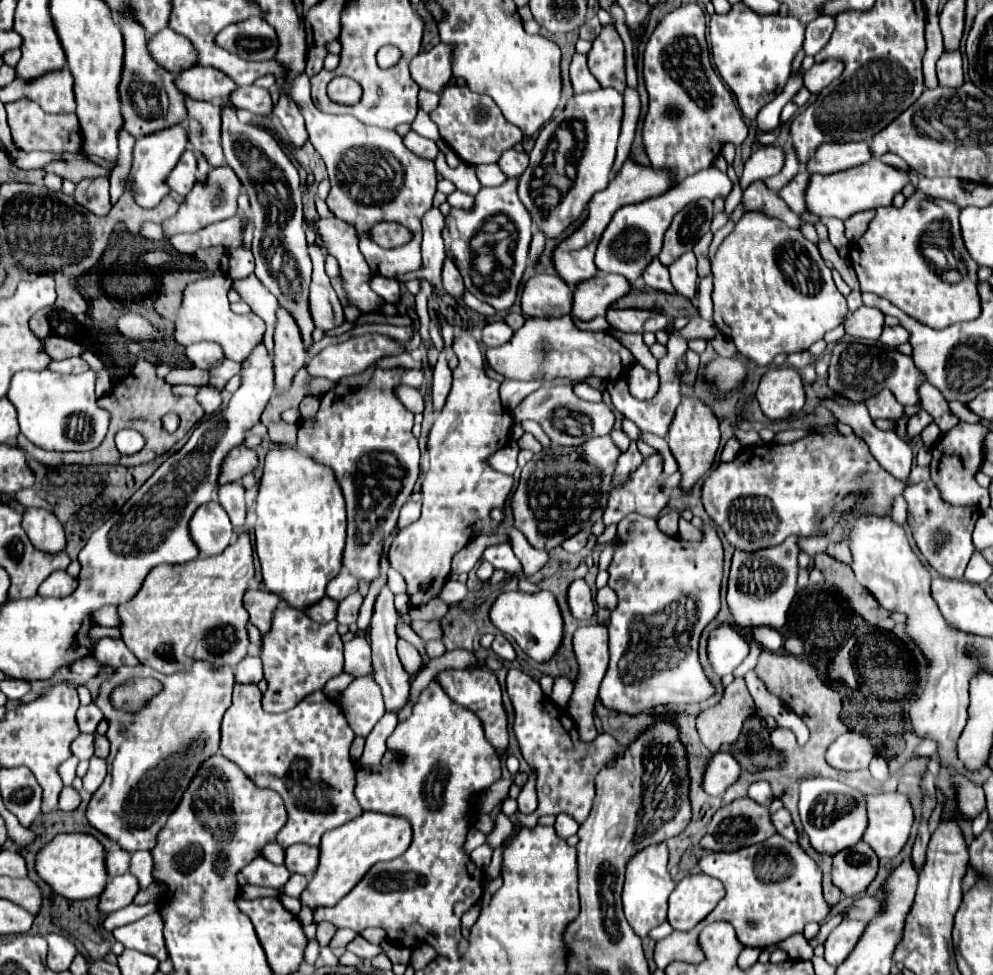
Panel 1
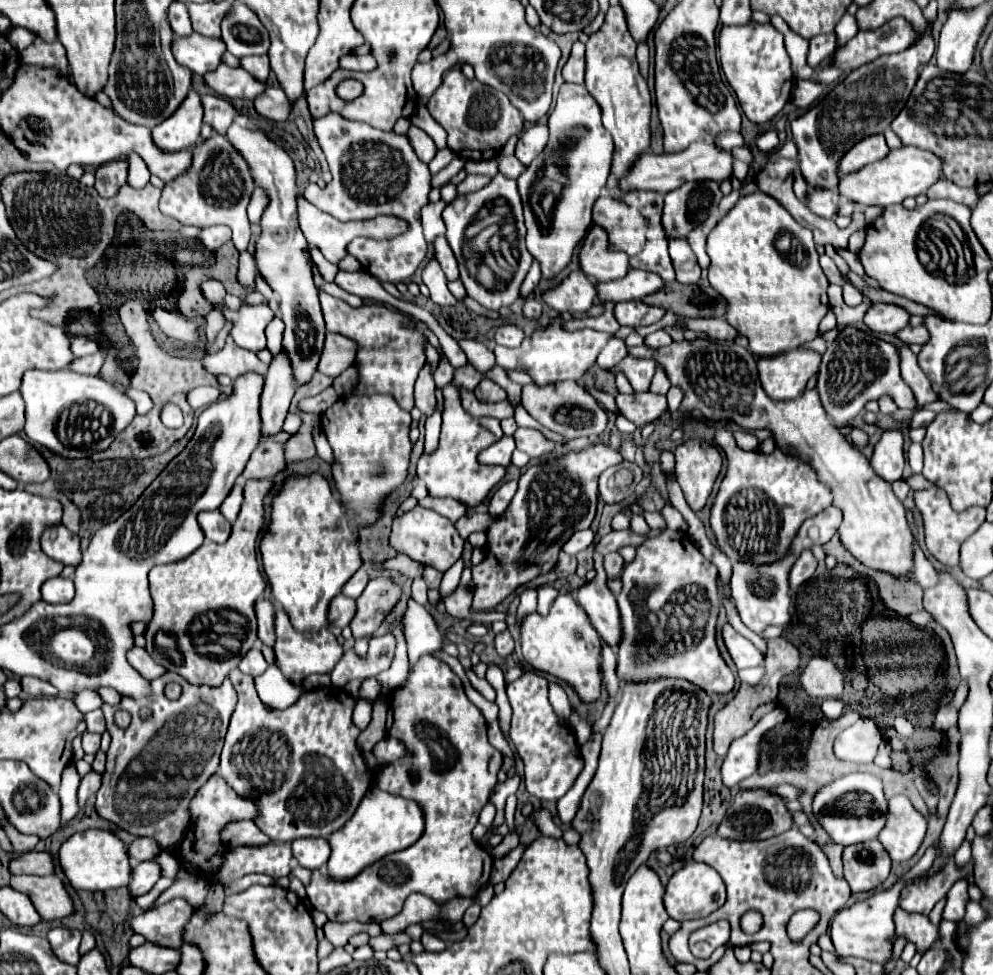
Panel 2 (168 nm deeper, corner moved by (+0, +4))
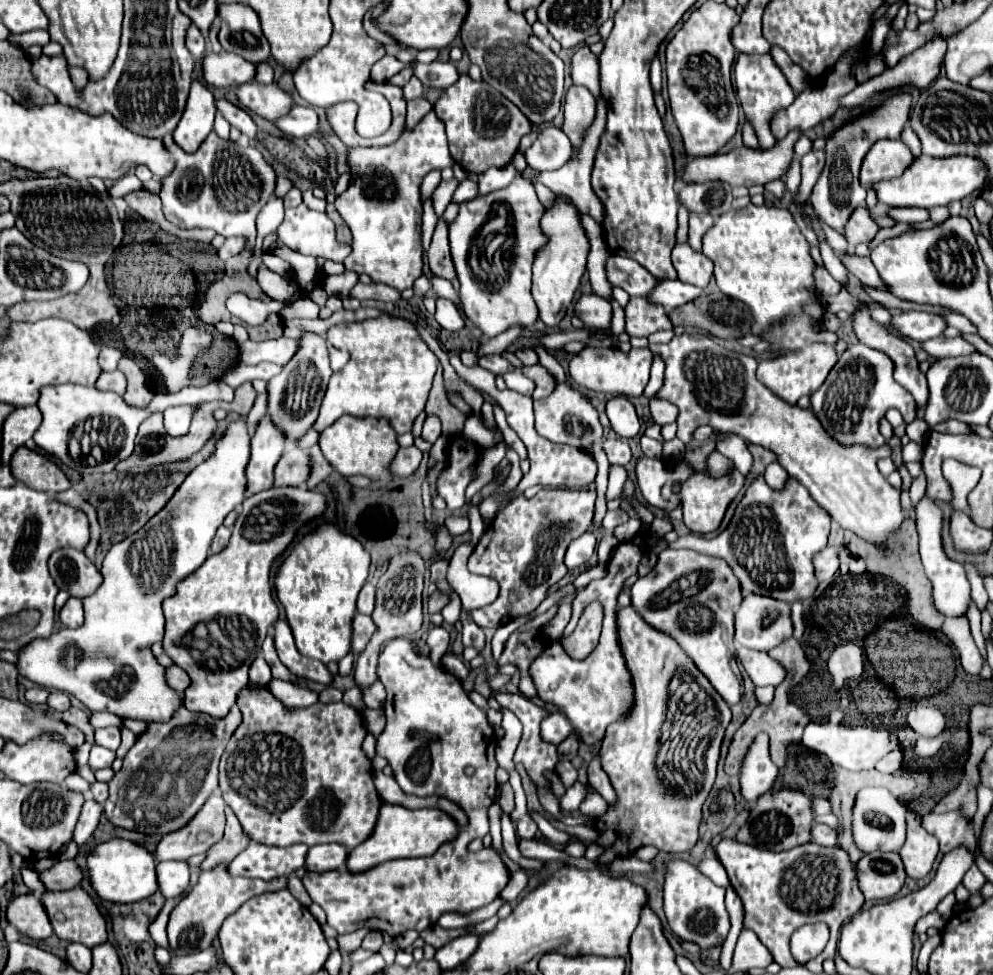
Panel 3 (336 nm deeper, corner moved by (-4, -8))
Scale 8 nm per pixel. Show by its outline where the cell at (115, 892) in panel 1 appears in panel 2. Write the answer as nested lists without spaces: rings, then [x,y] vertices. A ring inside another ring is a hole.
[[[155,860],[139,862],[139,864],[133,864],[133,878],[127,888],[133,896],[141,896],[149,892],[159,878],[161,878],[161,866]]]

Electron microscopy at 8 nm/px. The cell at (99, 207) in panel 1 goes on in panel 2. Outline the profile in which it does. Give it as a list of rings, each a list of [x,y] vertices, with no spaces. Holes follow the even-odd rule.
[[[127,158],[103,164],[97,168],[95,174],[95,188],[101,196],[115,196],[117,190],[127,182],[127,172],[129,172],[129,164]]]

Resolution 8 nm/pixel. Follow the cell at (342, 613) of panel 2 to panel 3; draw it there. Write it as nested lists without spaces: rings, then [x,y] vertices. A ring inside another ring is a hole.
[[[355,614],[353,622],[351,622],[351,628],[353,628],[353,634],[351,634],[351,648],[353,648],[353,654],[357,656],[363,646],[369,642],[375,626],[373,626],[373,620],[371,616],[365,616],[365,614]]]

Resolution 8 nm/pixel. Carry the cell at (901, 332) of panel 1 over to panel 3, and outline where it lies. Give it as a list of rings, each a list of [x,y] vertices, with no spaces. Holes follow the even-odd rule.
[[[943,336],[923,342],[923,350],[931,358],[945,358],[945,356],[955,356],[955,354],[975,352],[975,348],[969,342],[965,342],[961,338],[943,338]]]

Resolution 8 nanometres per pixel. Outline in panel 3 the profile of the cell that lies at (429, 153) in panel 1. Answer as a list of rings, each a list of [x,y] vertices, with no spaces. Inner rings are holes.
[[[431,170],[425,178],[423,178],[423,200],[427,198],[427,196],[431,196],[433,192],[435,192],[435,188],[441,184],[441,170]]]

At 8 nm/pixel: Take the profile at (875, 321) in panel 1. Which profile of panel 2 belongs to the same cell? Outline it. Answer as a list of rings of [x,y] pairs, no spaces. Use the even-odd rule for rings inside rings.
[[[871,304],[871,308],[865,314],[865,324],[873,332],[881,334],[895,334],[897,330],[903,330],[909,324],[909,312],[895,304]]]

